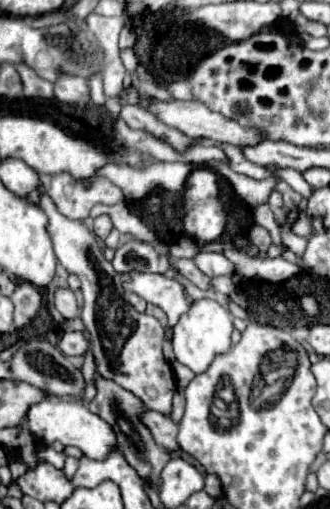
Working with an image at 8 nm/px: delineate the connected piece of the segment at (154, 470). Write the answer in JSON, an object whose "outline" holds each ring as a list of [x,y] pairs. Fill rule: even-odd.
{"outline":[[[91,346],[85,354],[85,362],[81,366],[81,372],[83,372],[85,382],[93,384],[97,388],[97,396],[89,404],[89,410],[95,412],[97,416],[101,416],[103,420],[107,420],[113,426],[113,430],[119,438],[119,446],[121,446],[121,452],[123,452],[125,460],[139,472],[139,476],[143,480],[149,478],[151,482],[157,484],[163,466],[169,462],[171,456],[155,444],[149,428],[141,422],[141,414],[147,412],[147,406],[143,406],[143,402],[139,402],[139,398],[135,398],[135,394],[131,394],[129,390],[123,390],[119,384],[107,380],[107,378],[95,378],[95,358],[91,358]]]}

